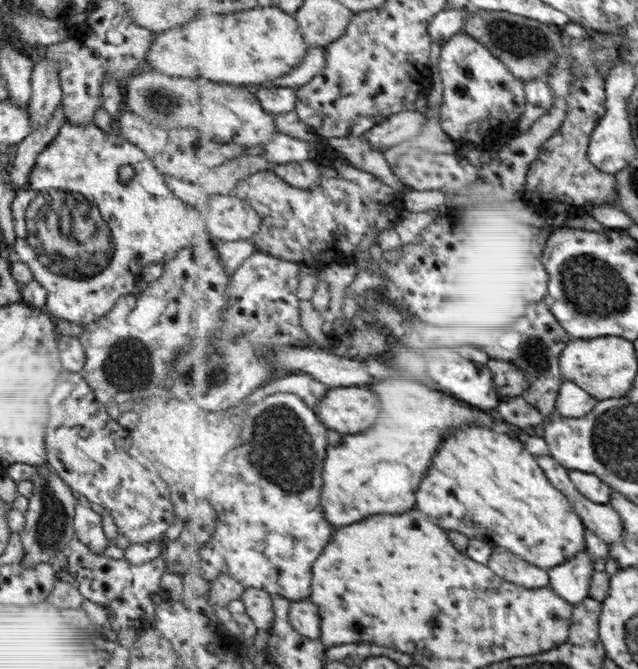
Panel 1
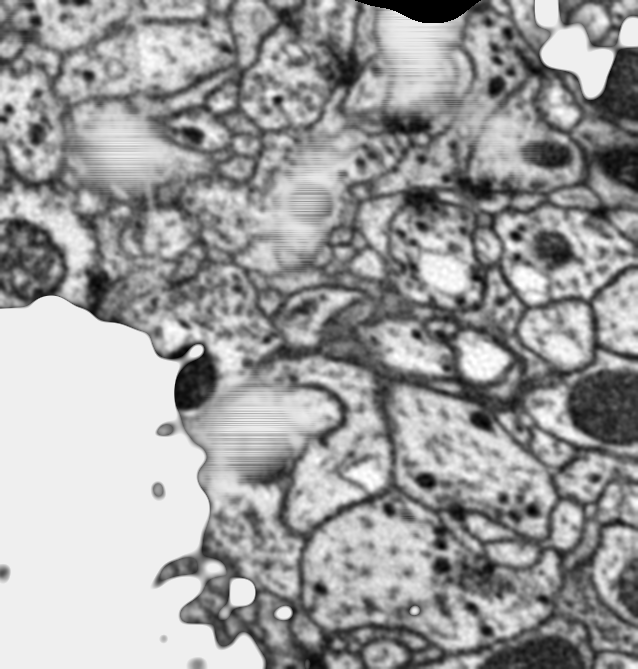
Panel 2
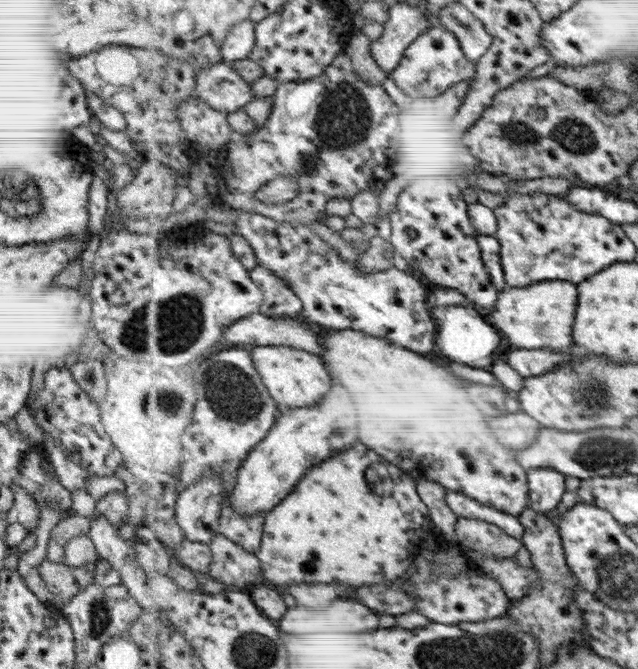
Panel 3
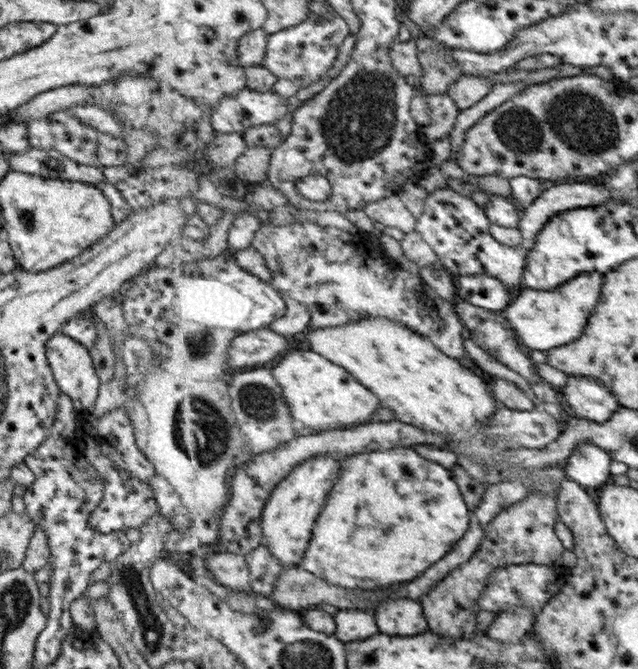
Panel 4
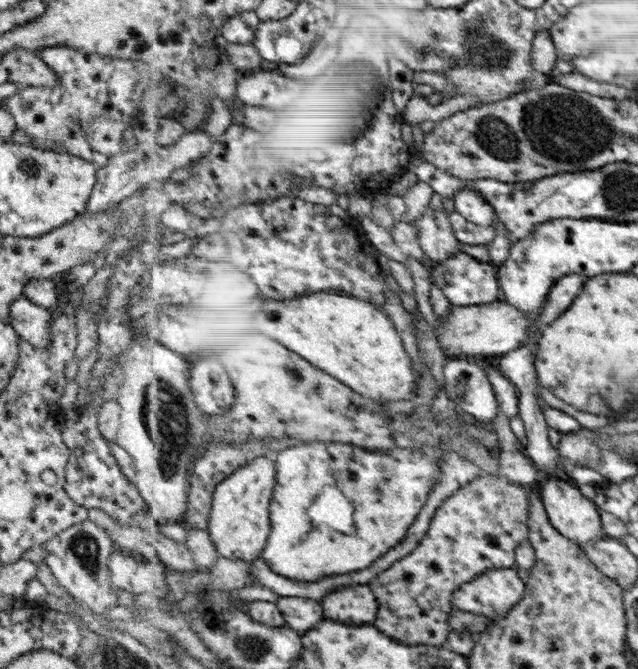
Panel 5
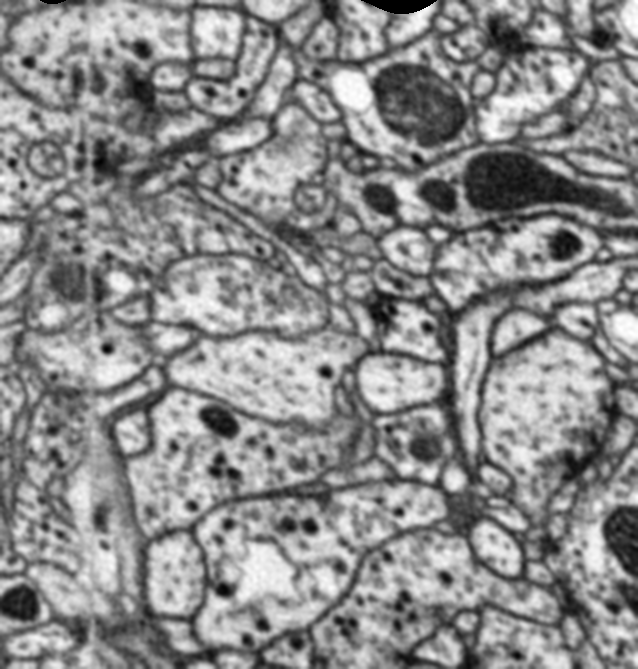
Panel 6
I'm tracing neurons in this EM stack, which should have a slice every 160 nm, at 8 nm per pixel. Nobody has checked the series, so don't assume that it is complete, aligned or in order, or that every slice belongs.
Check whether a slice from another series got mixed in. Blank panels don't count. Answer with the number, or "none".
none

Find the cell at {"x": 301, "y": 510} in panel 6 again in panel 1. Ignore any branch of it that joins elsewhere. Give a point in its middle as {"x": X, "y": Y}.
{"x": 397, "y": 582}

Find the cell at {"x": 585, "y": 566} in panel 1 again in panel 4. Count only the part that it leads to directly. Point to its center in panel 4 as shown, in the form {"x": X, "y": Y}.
{"x": 591, "y": 467}

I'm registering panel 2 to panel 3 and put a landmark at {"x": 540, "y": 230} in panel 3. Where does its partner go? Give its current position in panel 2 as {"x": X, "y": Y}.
{"x": 544, "y": 248}

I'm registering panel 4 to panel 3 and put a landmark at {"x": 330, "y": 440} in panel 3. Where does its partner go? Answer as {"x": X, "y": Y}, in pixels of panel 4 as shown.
{"x": 368, "y": 448}

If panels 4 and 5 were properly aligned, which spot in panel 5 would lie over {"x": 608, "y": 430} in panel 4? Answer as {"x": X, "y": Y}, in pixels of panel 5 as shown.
{"x": 571, "y": 439}

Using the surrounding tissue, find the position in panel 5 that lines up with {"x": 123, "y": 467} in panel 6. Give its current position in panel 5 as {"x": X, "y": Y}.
{"x": 185, "y": 412}

